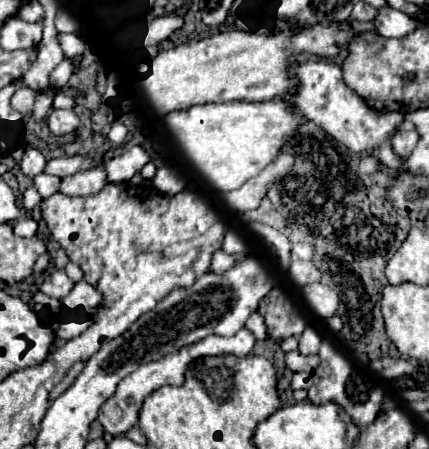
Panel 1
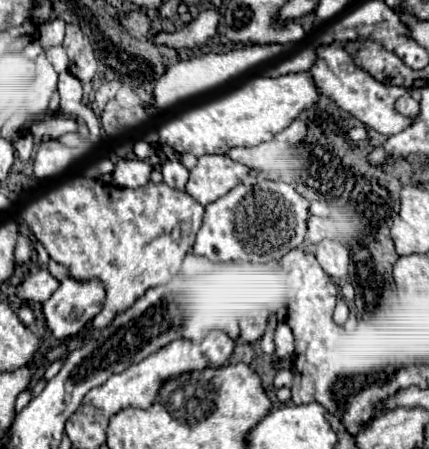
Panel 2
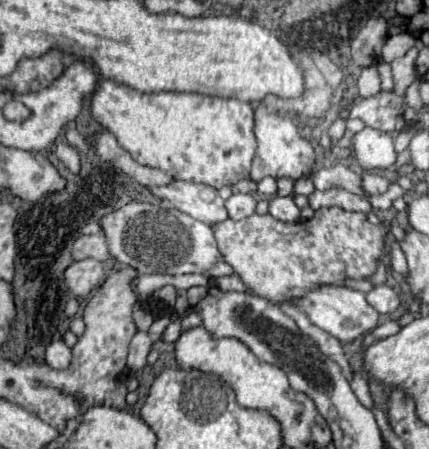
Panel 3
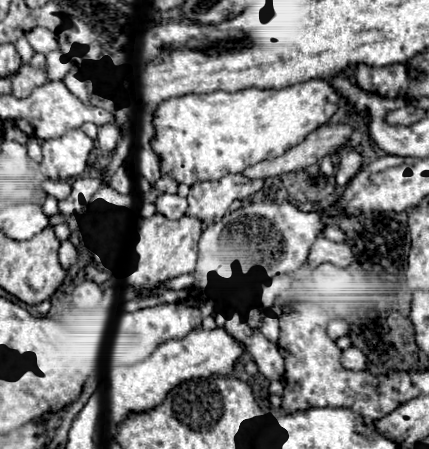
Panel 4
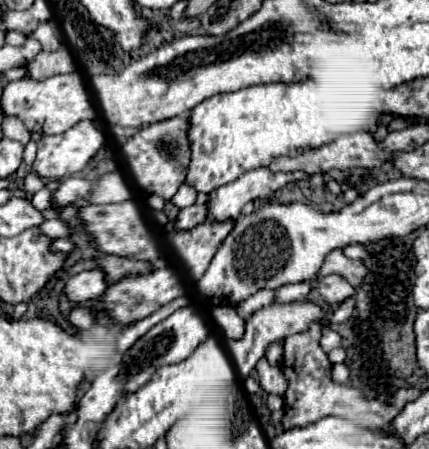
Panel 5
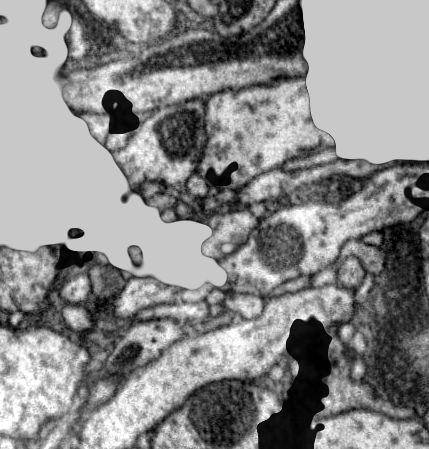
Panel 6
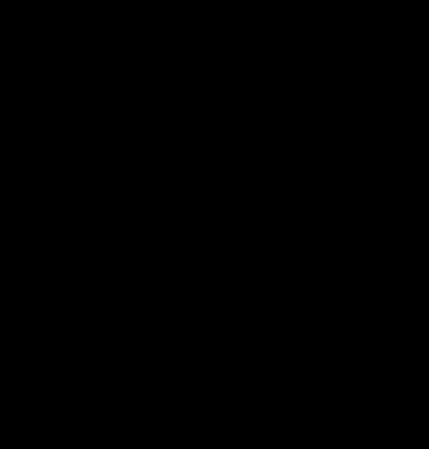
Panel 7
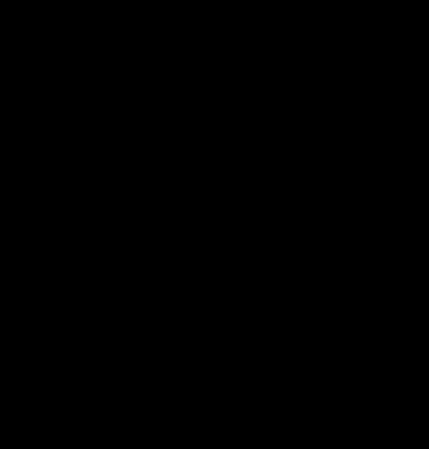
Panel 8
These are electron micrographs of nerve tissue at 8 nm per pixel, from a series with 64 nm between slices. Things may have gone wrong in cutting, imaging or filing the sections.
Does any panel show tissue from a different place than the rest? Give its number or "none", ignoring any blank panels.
none

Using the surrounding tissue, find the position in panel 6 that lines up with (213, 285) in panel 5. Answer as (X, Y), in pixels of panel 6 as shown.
(234, 273)

